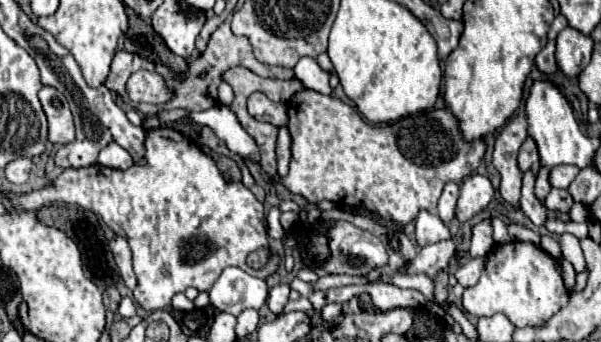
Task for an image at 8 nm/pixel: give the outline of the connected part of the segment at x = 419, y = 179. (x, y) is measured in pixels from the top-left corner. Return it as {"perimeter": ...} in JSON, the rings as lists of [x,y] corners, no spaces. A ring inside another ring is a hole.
{"perimeter":[[[311,89],[297,91],[289,101],[289,133],[291,133],[291,165],[289,175],[281,183],[297,195],[303,195],[309,203],[321,203],[323,199],[349,205],[365,207],[383,219],[393,219],[395,223],[407,225],[417,217],[421,209],[437,213],[437,201],[445,183],[461,183],[471,171],[475,171],[487,151],[485,139],[465,141],[453,113],[443,109],[427,109],[415,115],[407,115],[393,123],[371,125],[361,119],[361,115],[335,95],[321,95]]]}

